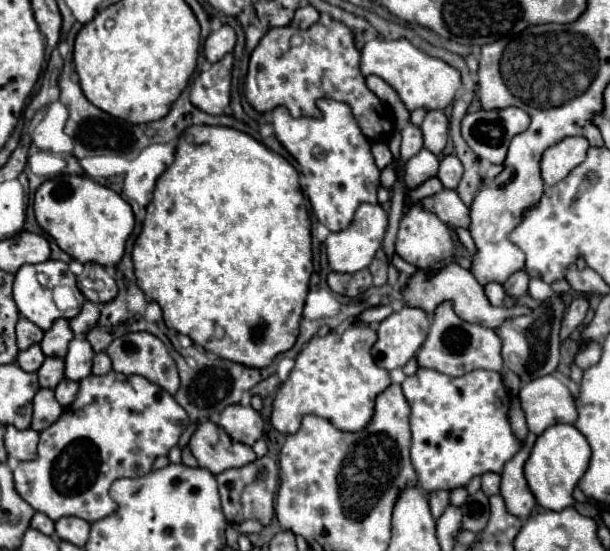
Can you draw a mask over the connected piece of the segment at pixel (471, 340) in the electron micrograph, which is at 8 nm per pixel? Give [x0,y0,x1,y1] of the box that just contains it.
[417,302,503,376]

